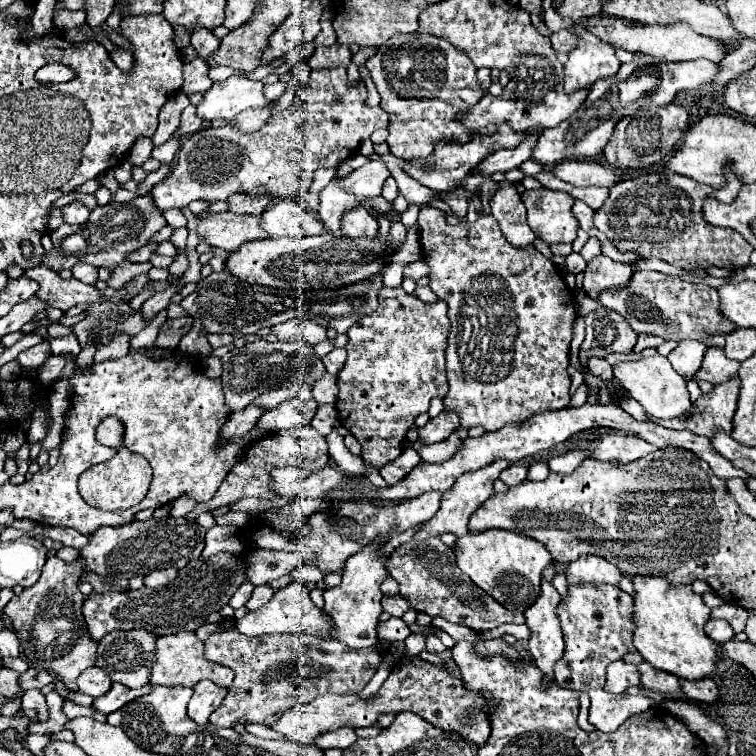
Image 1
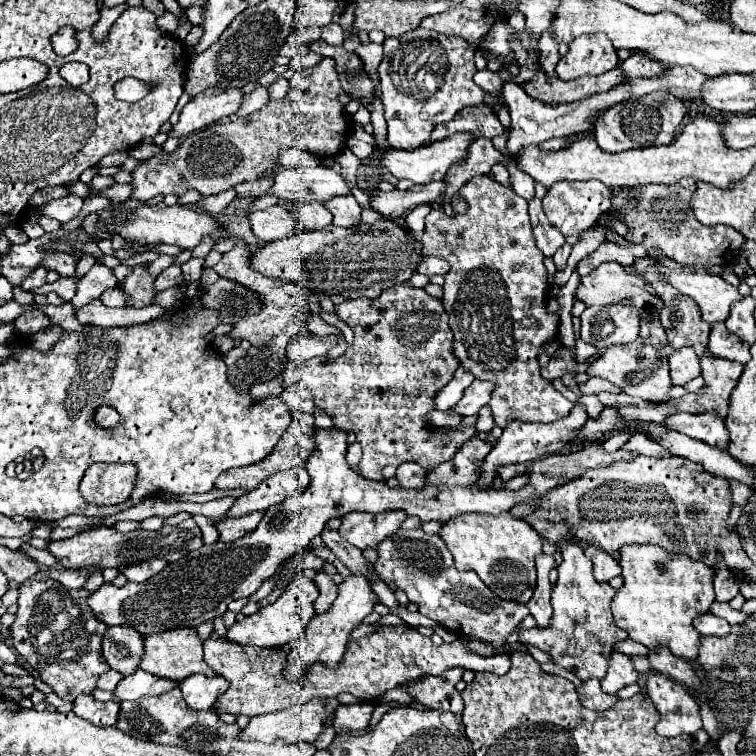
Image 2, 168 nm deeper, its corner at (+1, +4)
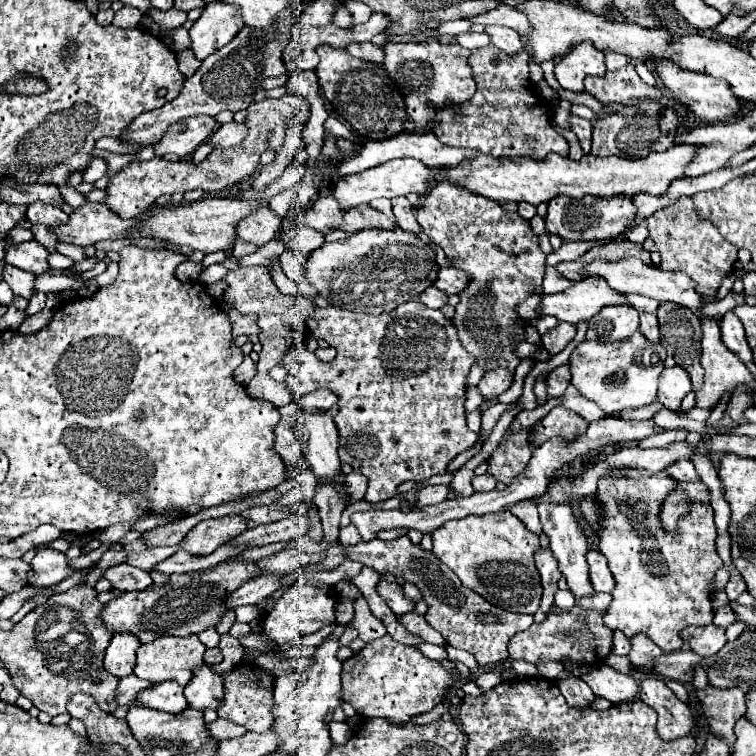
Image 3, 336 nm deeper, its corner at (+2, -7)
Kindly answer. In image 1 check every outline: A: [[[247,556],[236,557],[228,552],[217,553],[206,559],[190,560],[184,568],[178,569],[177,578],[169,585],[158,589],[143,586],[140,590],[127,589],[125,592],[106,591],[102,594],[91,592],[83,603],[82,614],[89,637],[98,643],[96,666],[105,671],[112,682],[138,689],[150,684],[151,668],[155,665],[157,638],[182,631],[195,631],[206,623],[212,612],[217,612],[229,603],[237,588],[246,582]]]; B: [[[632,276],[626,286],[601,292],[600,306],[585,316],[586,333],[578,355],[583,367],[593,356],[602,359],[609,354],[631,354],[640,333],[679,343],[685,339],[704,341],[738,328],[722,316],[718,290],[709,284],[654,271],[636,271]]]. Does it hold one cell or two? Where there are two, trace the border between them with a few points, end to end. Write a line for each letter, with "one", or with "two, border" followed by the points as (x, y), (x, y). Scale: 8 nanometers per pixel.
A: two, border (157, 637), (152, 631), (142, 627), (128, 630), (117, 629), (107, 633), (98, 643)
B: two, border (600, 305), (616, 311), (637, 335)

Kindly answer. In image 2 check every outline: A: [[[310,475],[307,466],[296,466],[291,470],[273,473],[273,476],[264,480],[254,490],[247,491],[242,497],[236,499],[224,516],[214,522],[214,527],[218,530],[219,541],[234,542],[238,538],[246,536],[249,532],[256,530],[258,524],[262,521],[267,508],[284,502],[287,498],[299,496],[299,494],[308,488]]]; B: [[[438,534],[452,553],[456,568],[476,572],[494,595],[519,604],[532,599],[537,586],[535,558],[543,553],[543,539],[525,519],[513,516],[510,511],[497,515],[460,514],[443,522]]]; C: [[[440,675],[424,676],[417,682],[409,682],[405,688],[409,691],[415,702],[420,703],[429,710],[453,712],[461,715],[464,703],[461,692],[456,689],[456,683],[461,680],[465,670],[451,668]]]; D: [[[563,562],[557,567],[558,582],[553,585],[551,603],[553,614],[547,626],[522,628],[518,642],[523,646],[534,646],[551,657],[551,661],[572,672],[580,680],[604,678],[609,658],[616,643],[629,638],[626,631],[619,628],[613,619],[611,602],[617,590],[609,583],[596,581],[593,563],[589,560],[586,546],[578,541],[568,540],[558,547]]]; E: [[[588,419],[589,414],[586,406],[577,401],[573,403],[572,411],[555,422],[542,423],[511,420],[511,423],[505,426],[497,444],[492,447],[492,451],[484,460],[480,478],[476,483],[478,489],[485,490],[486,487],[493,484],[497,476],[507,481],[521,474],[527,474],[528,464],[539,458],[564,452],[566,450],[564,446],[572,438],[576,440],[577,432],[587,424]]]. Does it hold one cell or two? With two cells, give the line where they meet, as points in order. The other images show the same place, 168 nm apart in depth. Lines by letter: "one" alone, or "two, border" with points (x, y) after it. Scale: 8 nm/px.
A: two, border (264, 511), (257, 510), (239, 517), (218, 521)
B: one
C: one
D: one
E: two, border (526, 465), (520, 462), (506, 463), (496, 472), (497, 475)

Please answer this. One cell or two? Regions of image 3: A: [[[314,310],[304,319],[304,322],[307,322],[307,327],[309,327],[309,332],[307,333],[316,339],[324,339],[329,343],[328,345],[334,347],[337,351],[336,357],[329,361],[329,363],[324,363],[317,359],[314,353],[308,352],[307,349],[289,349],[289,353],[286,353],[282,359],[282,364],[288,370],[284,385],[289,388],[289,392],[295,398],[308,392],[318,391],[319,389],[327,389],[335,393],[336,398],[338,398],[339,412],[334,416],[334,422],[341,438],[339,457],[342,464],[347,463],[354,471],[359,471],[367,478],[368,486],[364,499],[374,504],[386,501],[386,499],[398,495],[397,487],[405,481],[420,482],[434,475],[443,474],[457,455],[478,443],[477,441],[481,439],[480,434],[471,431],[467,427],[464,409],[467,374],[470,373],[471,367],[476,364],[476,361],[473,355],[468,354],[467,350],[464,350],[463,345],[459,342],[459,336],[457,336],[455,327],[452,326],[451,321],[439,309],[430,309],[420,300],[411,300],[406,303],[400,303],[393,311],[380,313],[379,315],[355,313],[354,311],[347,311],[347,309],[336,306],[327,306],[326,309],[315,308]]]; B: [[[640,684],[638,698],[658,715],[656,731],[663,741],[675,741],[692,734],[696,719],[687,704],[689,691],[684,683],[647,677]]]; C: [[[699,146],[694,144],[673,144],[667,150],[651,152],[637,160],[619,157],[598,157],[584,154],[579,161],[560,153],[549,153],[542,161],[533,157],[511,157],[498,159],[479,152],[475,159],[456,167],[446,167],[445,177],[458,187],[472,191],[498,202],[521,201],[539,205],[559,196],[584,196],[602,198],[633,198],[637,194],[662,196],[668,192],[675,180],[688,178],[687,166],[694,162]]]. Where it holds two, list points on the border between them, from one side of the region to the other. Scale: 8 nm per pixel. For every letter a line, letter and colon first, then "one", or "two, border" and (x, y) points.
A: one
B: two, border (666, 680), (666, 686), (686, 704)
C: one

